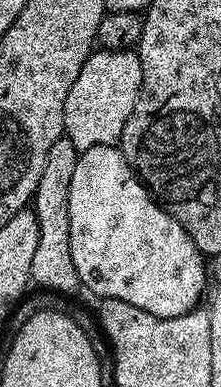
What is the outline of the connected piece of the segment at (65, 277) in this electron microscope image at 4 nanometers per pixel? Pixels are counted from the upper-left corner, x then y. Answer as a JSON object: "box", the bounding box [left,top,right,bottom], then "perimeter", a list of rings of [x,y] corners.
{"box":[30,135,83,295],"perimeter":[[[65,135],[52,143],[44,171],[40,171],[40,183],[32,198],[32,208],[40,227],[40,243],[32,258],[30,280],[39,290],[63,295],[83,288],[80,275],[76,275],[76,263],[72,261],[72,243],[68,235],[68,187],[72,187],[72,175],[76,171],[80,150]]]}

